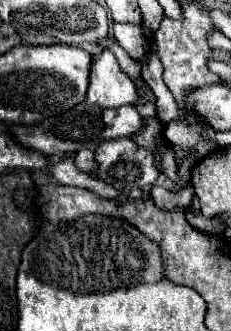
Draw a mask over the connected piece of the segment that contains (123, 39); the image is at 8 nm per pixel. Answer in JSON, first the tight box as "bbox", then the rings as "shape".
{"bbox":[113,24,145,60],"shape":[[[113,24],[113,36],[119,42],[119,46],[125,48],[125,52],[133,60],[141,60],[141,56],[143,56],[143,42],[145,42],[145,30],[143,30],[143,26]]]}

